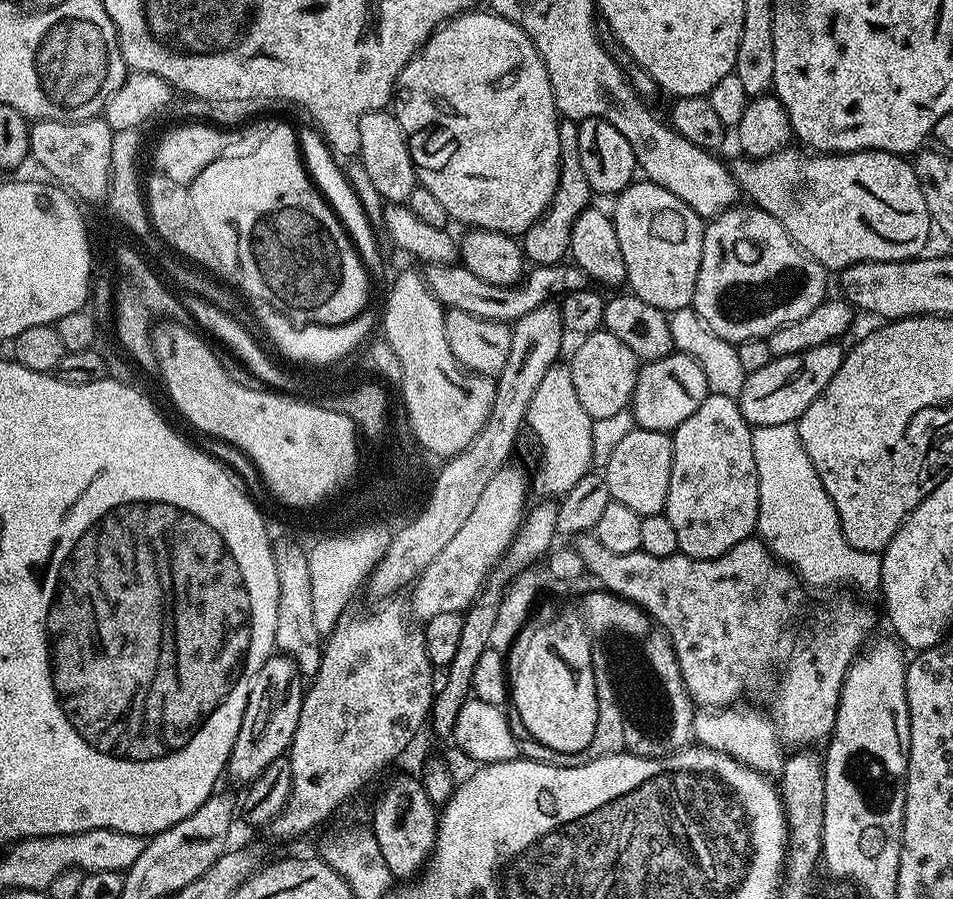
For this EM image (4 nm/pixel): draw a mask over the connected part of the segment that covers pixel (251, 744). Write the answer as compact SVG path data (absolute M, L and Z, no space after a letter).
M283 654L269 656L262 670L258 670L254 686L250 686L250 698L242 714L242 726L234 742L234 750L228 759L227 779L237 780L241 786L247 786L260 777L270 762L285 755L292 747L302 699L302 687L296 681L296 676L298 677L296 664Z

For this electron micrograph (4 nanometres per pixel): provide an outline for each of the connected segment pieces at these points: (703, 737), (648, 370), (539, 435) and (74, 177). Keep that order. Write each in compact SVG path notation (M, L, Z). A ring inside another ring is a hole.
M737 702L719 710L697 711L690 736L696 739L693 741L701 748L718 750L722 754L732 756L738 762L753 768L755 772L763 772L769 778L779 777L786 759L785 745L780 743L780 735L776 733L776 726L771 719L748 703L752 702Z
M673 352L641 367L630 411L635 423L646 430L671 433L672 429L690 418L709 395L704 370L687 354Z
M557 362L550 370L546 370L546 378L538 382L538 390L534 390L534 398L530 398L527 431L536 435L536 444L540 447L540 468L548 475L548 480L535 481L534 488L544 498L565 496L593 467L591 437L593 421L586 410L582 410L582 402L578 402L578 393L574 390L574 378L570 374L568 364Z
M102 118L94 120L37 120L28 129L30 136L30 156L46 166L54 174L56 184L63 186L73 197L81 201L89 200L96 204L107 201L110 195L112 167L110 166L110 150L112 149L112 133L114 129Z

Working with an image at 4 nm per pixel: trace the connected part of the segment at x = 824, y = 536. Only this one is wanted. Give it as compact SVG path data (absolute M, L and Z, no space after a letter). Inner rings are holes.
M783 424L782 426L753 428L752 445L754 446L754 466L758 466L758 522L756 523L756 532L758 533L759 539L764 541L764 545L767 546L769 552L771 552L780 563L789 565L792 571L800 577L805 585L811 586L811 584L813 584L816 588L836 588L839 584L853 584L860 592L879 593L880 579L882 578L881 553L863 552L854 546L850 546L850 542L846 542L846 538L842 534L838 510L834 506L830 494L826 494L826 490L822 486L822 478L818 478L818 470L814 470L814 462L810 462L810 454L806 454L806 450L802 446L799 427L797 427L796 424Z

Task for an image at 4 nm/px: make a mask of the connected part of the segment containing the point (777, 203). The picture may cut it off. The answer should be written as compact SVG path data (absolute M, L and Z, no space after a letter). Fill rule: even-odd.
M789 146L782 149L781 152L775 152L769 156L759 158L739 158L740 160L731 161L730 167L732 176L735 178L737 186L740 187L741 193L745 197L749 196L752 199L749 201L755 207L761 208L766 214L770 214L774 218L778 218L778 222L782 222L786 234L790 234L790 238L803 252L807 252L808 255L813 256L826 270L849 268L851 264L866 262L867 260L873 260L874 262L910 260L919 257L923 253L920 251L927 246L928 235L934 232L932 215L928 213L926 198L922 198L922 186L918 186L915 167L903 155L878 151L813 154L808 150L801 150L802 152L799 152L795 147Z

